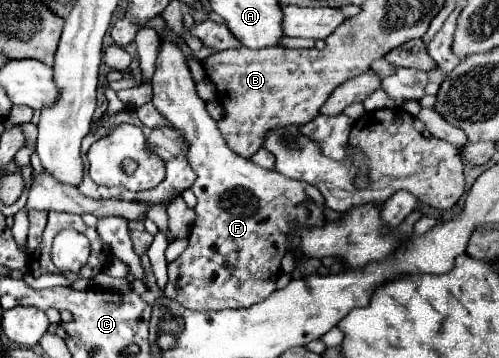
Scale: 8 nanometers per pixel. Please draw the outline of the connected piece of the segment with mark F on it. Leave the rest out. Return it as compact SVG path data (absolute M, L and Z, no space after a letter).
M170 35L160 37L152 87L154 107L172 123L174 129L180 129L180 133L184 133L184 139L190 143L188 161L198 175L196 183L192 185L198 203L194 207L196 221L188 237L190 243L186 251L168 265L168 283L164 293L166 297L178 301L184 309L190 311L252 307L276 291L276 279L280 277L282 257L292 249L292 241L288 241L288 235L300 227L322 227L326 223L324 197L320 197L320 191L312 185L292 181L276 171L262 169L254 165L250 159L244 159L228 149L226 141L222 139L216 127L216 121L206 111L206 103L200 101L200 97L196 97L194 79L188 69L184 51L176 41L172 41Z

